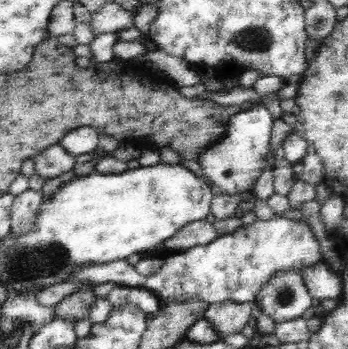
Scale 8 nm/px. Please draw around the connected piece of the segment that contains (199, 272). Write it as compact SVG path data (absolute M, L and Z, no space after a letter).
M274 216L268 220L257 219L250 225L242 224L232 233L220 235L209 244L174 252L163 260L155 274L149 276L139 274L133 265L123 259L79 267L68 281L90 282L93 285L112 282L147 288L161 300L205 300L207 305L223 300L245 303L254 302L261 286L279 270L302 269L319 262L323 262L323 258L311 227L303 219L293 221Z

